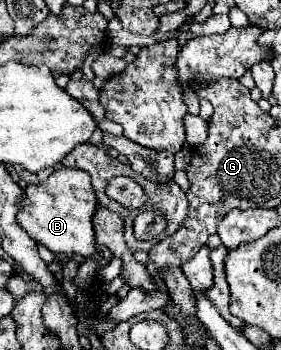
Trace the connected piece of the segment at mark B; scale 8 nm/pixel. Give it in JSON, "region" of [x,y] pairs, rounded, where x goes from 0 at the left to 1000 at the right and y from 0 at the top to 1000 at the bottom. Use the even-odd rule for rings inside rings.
{"region":[[[203,480],[160,520],[103,526],[89,537],[89,560],[68,571],[60,634],[82,657],[181,720],[203,726],[288,726],[324,731],[338,720],[338,674],[324,617],[345,589],[345,560],[324,531],[317,497],[267,480]]]}

